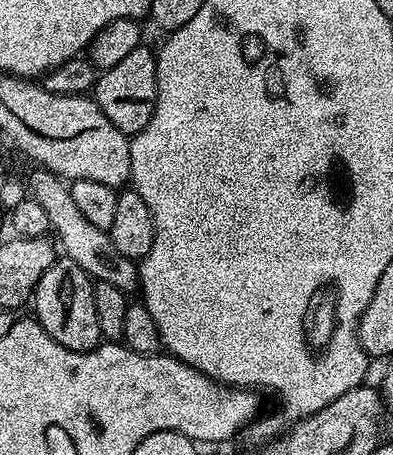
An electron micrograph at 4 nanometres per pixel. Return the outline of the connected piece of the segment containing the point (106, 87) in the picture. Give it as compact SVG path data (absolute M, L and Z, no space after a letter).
M145 44L137 46L121 63L115 64L115 68L107 68L100 71L97 75L97 82L91 91L91 97L93 101L99 104L103 116L107 116L107 120L111 120L111 124L115 124L115 128L119 128L119 132L123 132L127 136L132 136L143 128L147 128L147 124L155 112L155 100L157 99L157 55L152 49L149 51L147 46Z

